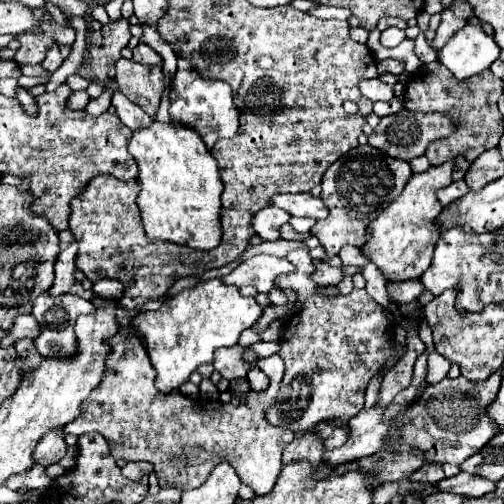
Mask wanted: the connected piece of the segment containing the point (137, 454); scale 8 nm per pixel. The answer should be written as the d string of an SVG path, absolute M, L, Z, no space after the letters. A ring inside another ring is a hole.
M118 332L108 340L108 344L112 348L112 354L108 356L108 372L106 372L104 380L100 382L100 386L96 390L92 390L82 416L76 418L74 422L70 422L68 426L64 426L64 432L76 434L76 436L82 436L86 432L102 434L110 442L110 454L114 458L146 460L146 462L154 464L156 478L158 478L160 486L180 486L182 492L202 486L206 482L208 474L212 472L212 466L216 466L216 462L224 460L236 468L240 480L244 484L248 484L254 490L254 494L264 496L264 494L268 494L268 490L272 490L272 486L276 484L276 478L282 470L282 452L294 440L294 432L270 426L262 416L264 410L268 410L268 406L274 404L276 394L280 390L285 365L278 353L260 359L256 363L269 377L268 390L248 392L246 396L234 396L228 404L222 404L220 400L186 398L180 392L170 392L166 396L162 396L160 392L154 392L156 371L150 364L150 358L144 350L142 340L136 334ZM230 452L236 452L234 462L228 458Z

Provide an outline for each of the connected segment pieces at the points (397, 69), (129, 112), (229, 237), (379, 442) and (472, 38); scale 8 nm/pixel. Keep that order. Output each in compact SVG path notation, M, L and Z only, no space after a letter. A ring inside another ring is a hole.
M382 60L382 62L378 62L378 72L380 74L392 72L392 74L400 76L404 72L404 62L398 62L398 60Z
M114 92L112 96L112 106L116 110L116 114L120 116L120 120L134 132L140 130L144 126L148 126L152 122L152 118L134 102L130 102L122 92Z
M102 174L98 178L94 178L86 190L76 196L72 200L72 216L70 216L70 232L74 234L76 242L78 242L78 254L76 254L76 268L80 272L84 272L84 276L88 280L98 280L98 278L116 278L124 284L124 294L126 294L126 302L124 308L136 308L138 304L150 302L150 300L158 300L160 296L164 296L170 286L184 276L200 276L204 270L212 270L212 268L220 268L232 260L236 260L248 246L250 238L254 236L254 228L252 228L252 214L244 212L244 210L222 210L222 228L224 228L224 236L218 248L206 252L206 250L192 250L192 248L172 248L172 244L166 242L158 242L158 244L148 244L148 238L144 234L144 227L140 217L140 210L136 204L138 195L138 184L135 186L132 182L122 182L114 176Z
M372 406L370 410L360 410L360 414L356 414L356 418L348 422L350 428L348 440L338 450L326 452L324 458L328 458L332 466L340 466L376 454L384 446L384 436L388 434L390 424L394 422L394 420L384 422L382 414L384 408L380 406Z
M466 24L438 52L438 60L458 80L466 80L488 70L498 56L500 48L494 38L488 36L478 24Z

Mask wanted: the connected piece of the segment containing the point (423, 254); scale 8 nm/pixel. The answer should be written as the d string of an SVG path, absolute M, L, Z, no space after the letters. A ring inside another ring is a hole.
M454 160L444 162L442 166L432 166L422 174L412 174L408 186L404 186L400 198L380 212L380 216L370 222L370 238L362 246L360 254L374 262L388 282L418 280L430 266L434 246L440 238L440 228L434 222L442 212L442 204L436 198L436 190L452 184Z

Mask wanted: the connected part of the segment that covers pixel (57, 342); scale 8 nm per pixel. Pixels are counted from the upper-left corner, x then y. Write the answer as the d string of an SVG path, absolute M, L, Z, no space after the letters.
M48 292L40 294L34 302L32 316L36 318L40 326L40 336L36 338L36 350L42 354L42 358L66 358L76 350L76 334L74 334L74 322L80 314L92 314L94 304L90 300L84 300L74 294L62 294L62 296L50 296Z

